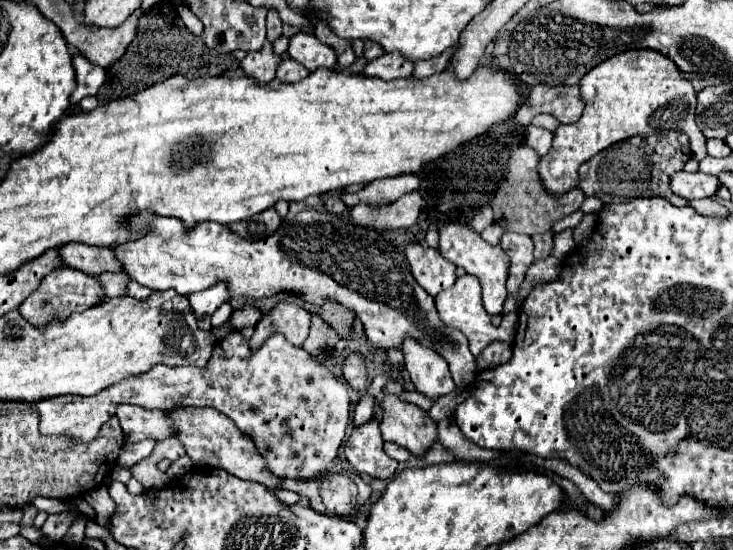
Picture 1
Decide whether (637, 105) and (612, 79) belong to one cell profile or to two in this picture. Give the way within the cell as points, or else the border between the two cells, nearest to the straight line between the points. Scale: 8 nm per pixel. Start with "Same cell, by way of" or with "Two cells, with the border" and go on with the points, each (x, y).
Same cell, by way of (627, 96)

